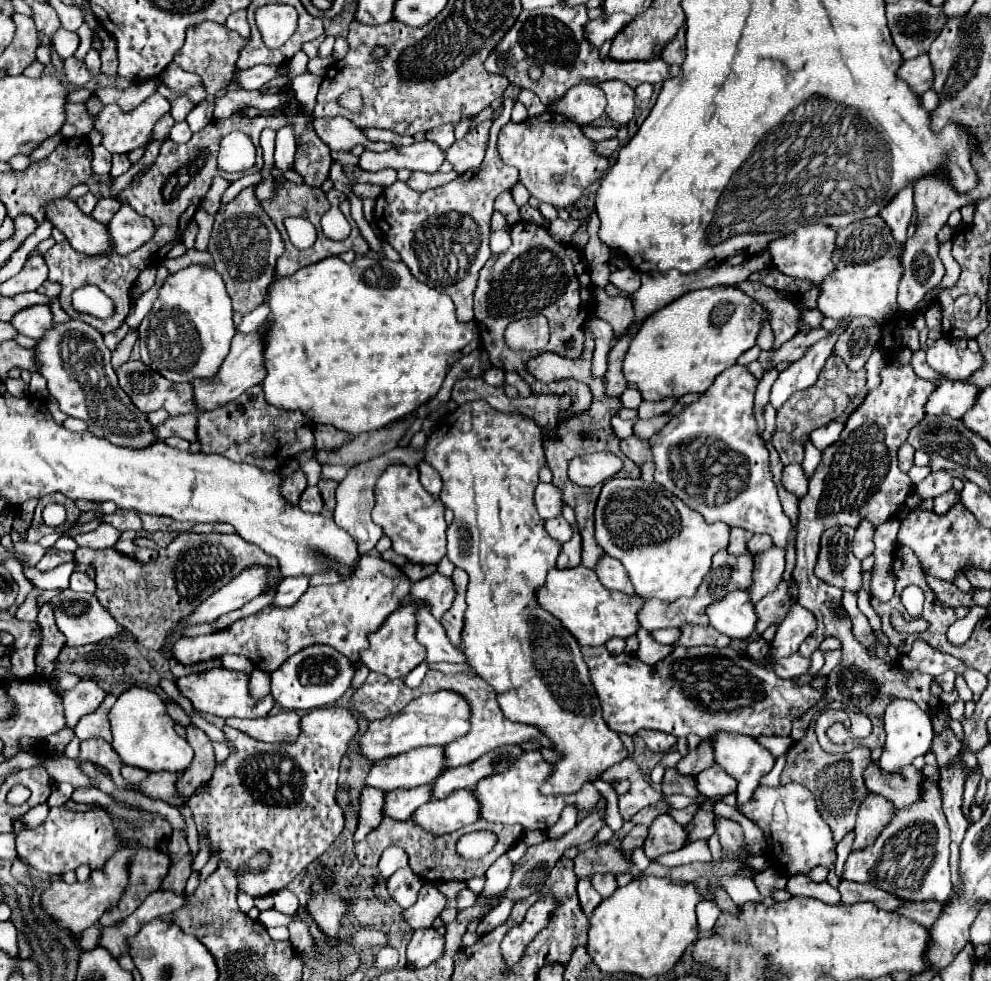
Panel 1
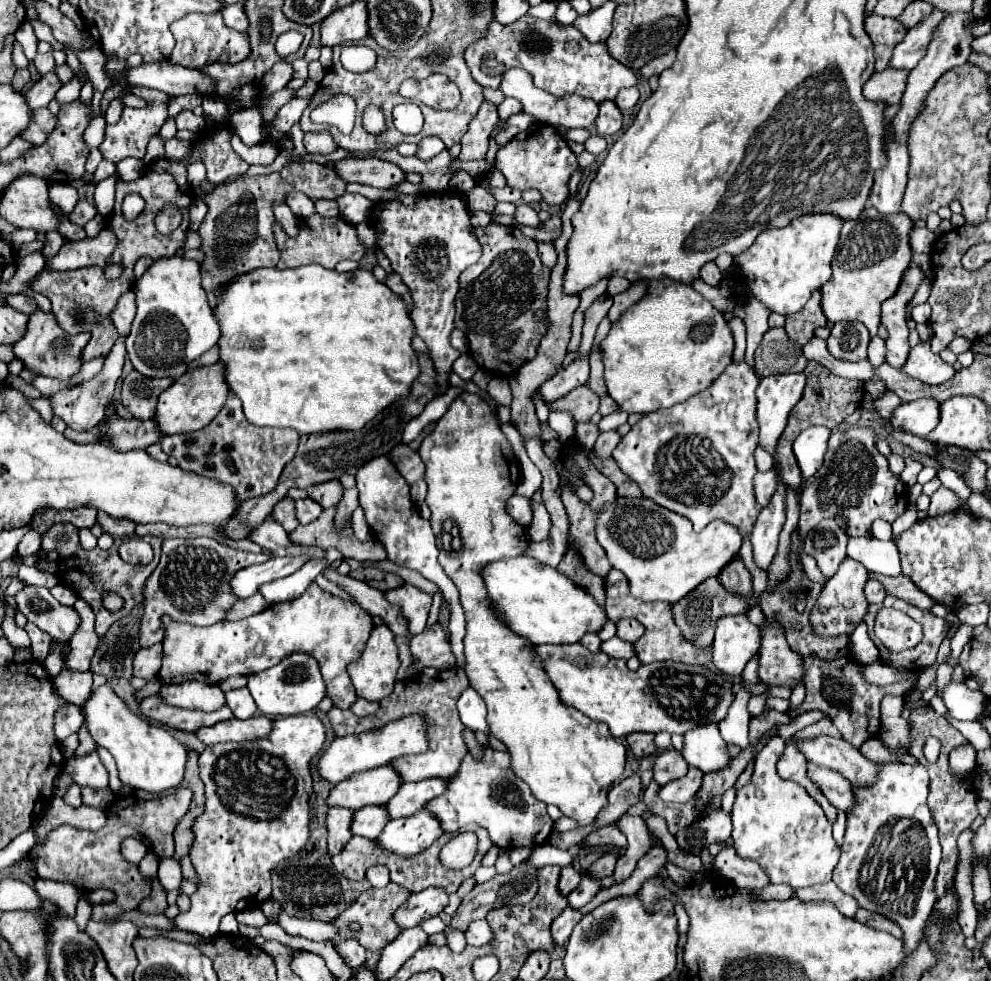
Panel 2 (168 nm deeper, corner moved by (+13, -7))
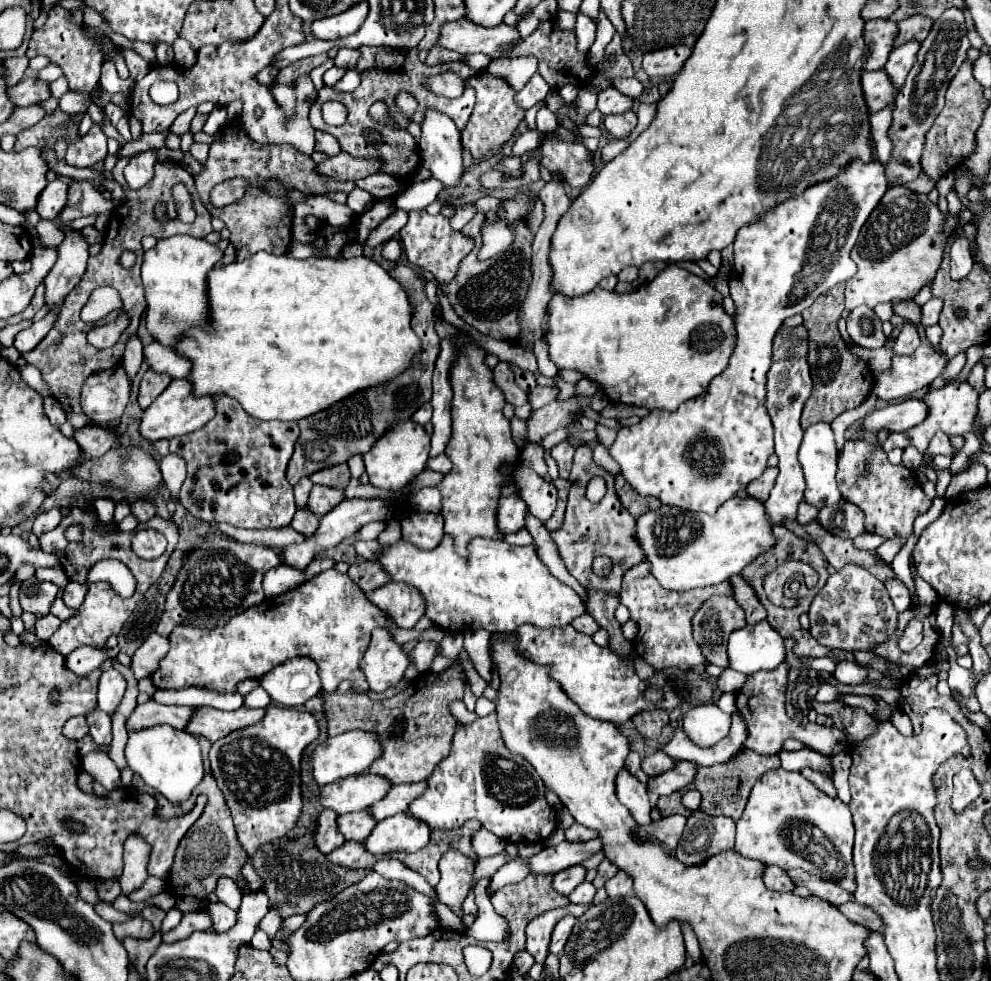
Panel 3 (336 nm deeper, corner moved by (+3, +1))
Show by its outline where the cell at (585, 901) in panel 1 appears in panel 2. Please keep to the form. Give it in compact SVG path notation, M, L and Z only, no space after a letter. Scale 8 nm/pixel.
M566 906L566 910L552 922L552 936L558 944L564 944L570 934L572 934L572 928L580 922L582 914L578 910L574 910L572 906Z

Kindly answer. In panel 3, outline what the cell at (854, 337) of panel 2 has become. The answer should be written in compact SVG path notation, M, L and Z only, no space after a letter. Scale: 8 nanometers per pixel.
M868 306L852 310L848 318L848 334L858 346L864 348L882 348L886 344L886 336L882 332L882 320Z

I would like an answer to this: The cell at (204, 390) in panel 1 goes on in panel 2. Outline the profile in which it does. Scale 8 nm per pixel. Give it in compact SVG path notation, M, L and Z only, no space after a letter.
M220 362L210 364L210 366L198 366L186 374L182 374L160 398L158 402L158 412L156 412L156 422L158 428L164 434L178 434L178 432L194 432L208 422L214 420L214 416L222 410L230 388L226 388L226 370Z

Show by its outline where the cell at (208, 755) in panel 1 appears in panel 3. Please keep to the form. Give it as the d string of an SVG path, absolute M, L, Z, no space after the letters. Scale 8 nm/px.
M206 774L206 778L202 780L202 784L196 790L204 792L208 796L208 804L206 804L204 814L200 816L200 820L180 840L180 846L176 848L176 854L174 854L172 870L166 878L166 888L170 890L170 894L174 894L178 898L194 896L194 898L200 898L200 900L206 900L206 896L216 890L218 878L228 876L238 884L242 894L250 892L244 878L240 878L240 870L242 870L244 862L248 860L248 856L244 854L244 848L240 846L240 842L236 838L230 810L224 802L224 796L222 796L220 788L216 786L216 780Z

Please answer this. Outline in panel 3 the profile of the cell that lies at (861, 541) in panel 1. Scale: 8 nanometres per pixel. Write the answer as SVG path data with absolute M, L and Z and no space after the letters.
M848 564L828 578L826 586L814 596L808 616L810 634L818 644L850 652L874 650L874 646L886 642L896 632L898 622L898 610L894 608L886 586L856 564Z

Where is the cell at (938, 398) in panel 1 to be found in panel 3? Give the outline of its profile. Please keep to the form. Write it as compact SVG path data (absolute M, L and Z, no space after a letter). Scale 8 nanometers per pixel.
M914 398L914 400L904 400L898 404L888 404L884 408L876 408L874 412L870 412L864 422L860 424L858 432L866 434L878 434L880 430L888 430L888 432L904 432L916 424L920 424L924 418L928 416L928 408L922 400Z

